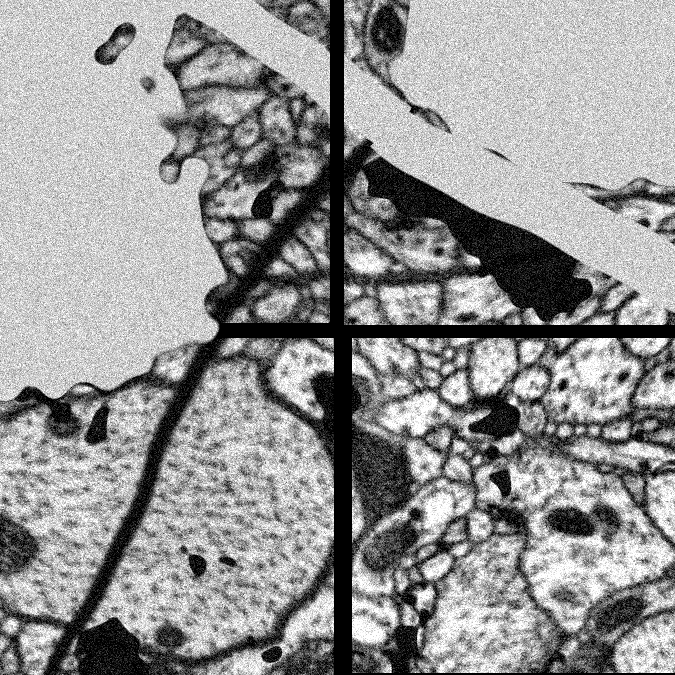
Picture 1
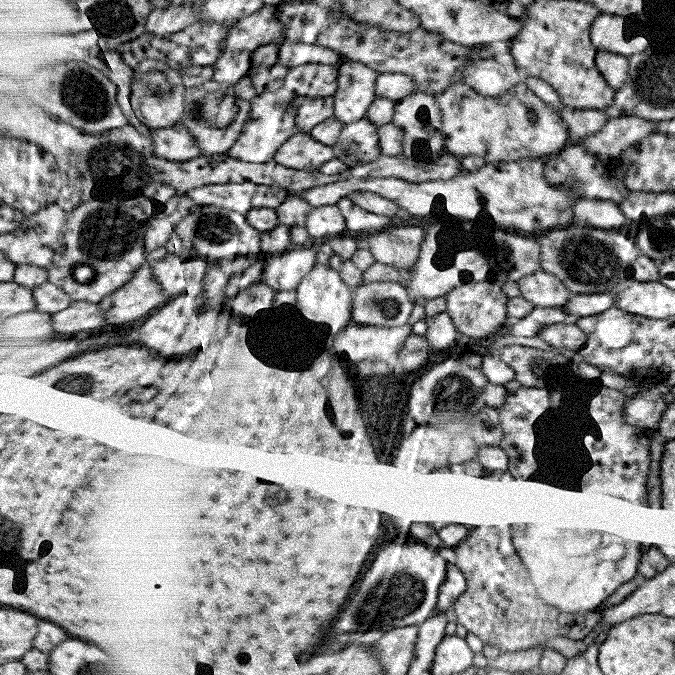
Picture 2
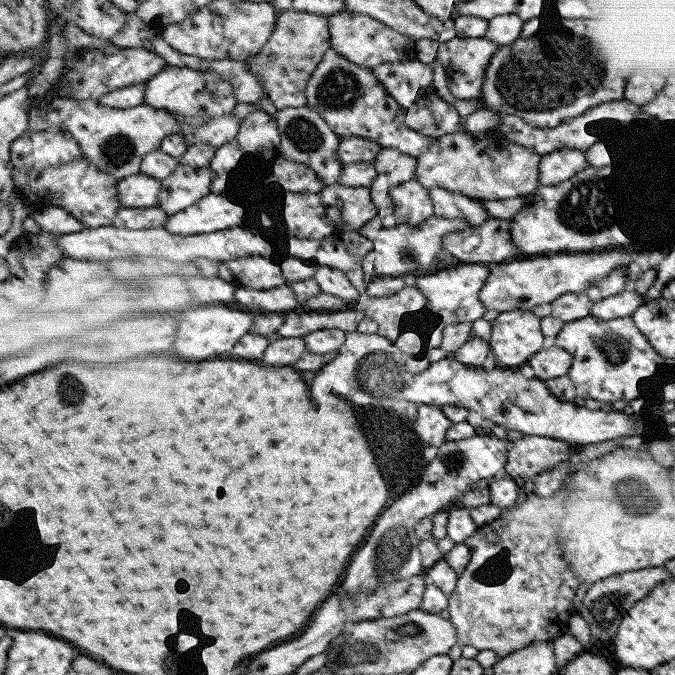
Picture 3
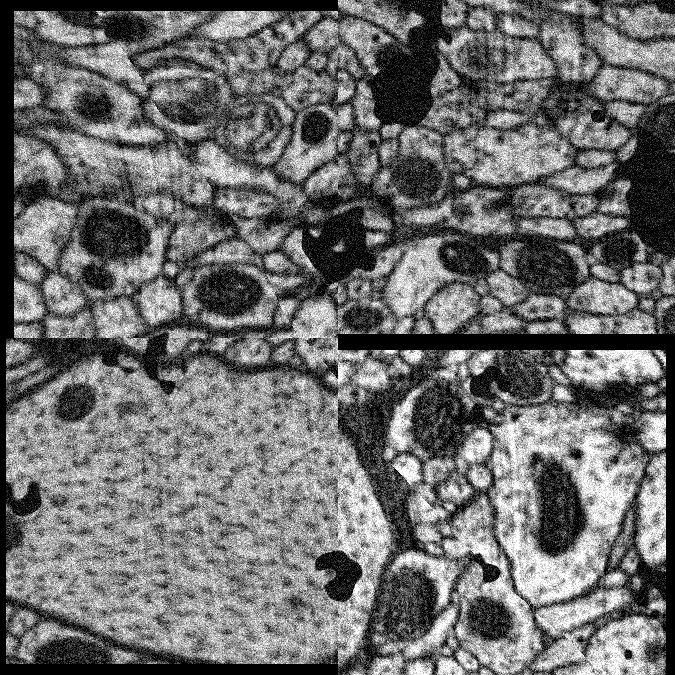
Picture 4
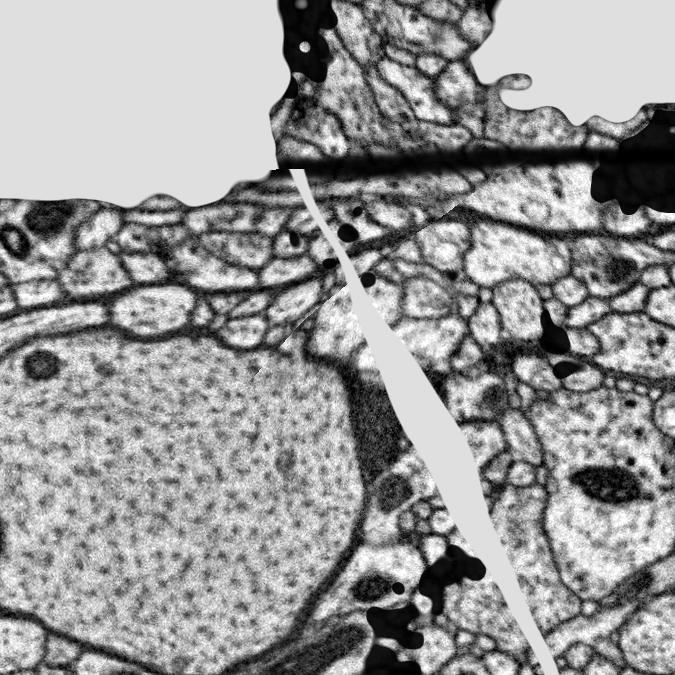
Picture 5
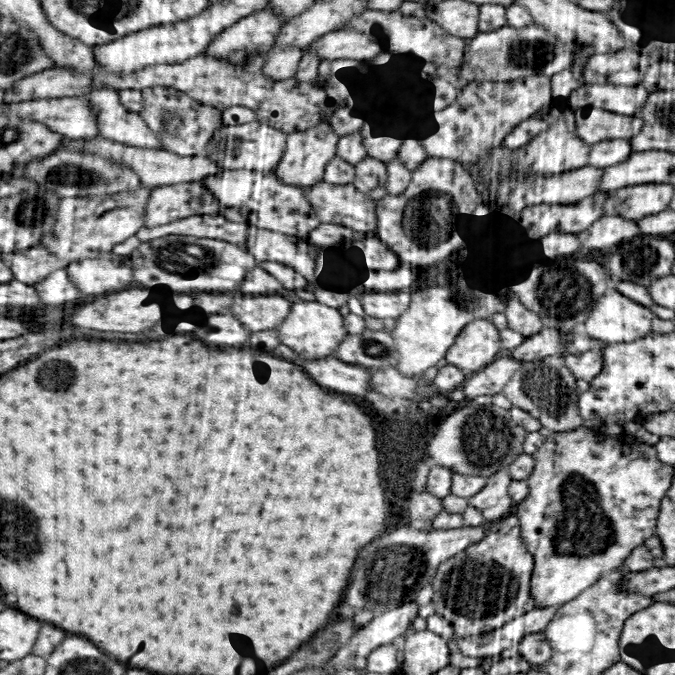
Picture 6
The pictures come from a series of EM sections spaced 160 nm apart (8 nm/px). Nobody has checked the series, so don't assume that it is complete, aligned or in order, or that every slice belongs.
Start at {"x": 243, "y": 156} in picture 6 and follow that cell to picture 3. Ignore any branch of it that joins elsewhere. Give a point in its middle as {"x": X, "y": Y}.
{"x": 186, "y": 185}

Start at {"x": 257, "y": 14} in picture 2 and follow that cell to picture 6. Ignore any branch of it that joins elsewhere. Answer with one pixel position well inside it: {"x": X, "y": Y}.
{"x": 336, "y": 45}

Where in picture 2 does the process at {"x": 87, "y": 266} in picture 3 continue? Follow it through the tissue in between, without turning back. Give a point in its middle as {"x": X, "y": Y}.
{"x": 161, "y": 232}

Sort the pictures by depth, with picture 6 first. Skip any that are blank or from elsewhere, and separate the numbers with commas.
6, 4, 2, 5, 1, 3

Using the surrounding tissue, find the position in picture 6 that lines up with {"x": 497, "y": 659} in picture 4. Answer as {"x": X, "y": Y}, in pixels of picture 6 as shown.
{"x": 487, "y": 630}

